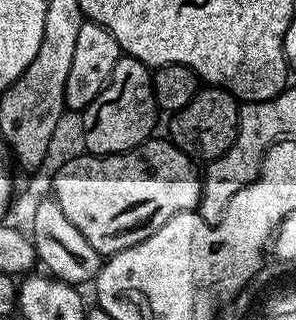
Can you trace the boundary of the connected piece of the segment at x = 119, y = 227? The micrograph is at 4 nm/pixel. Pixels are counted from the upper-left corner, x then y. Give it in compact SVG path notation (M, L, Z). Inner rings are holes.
M149 138L129 152L116 152L112 156L76 156L66 161L52 180L51 195L58 206L62 206L62 214L66 214L66 218L70 218L70 222L82 230L82 238L86 238L86 242L90 242L90 246L94 246L94 250L105 257L130 246L138 246L150 238L158 226L174 218L176 212L193 211L200 203L202 176L198 168L196 172L197 165L175 144L167 139L156 139Z

